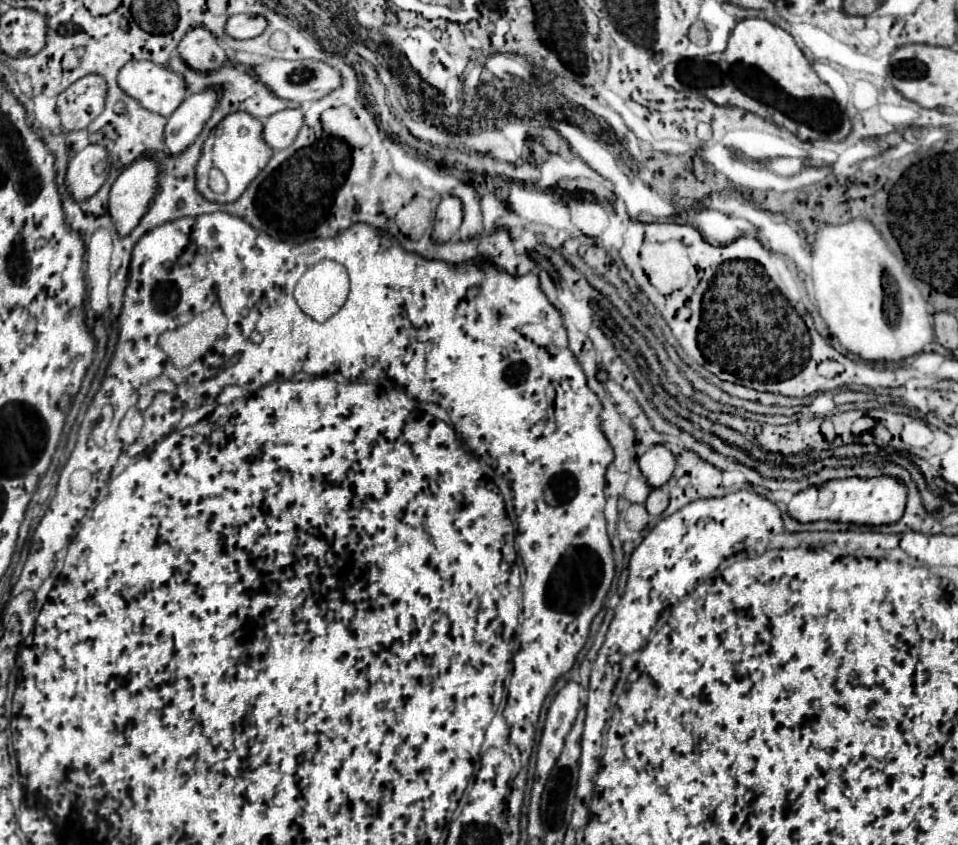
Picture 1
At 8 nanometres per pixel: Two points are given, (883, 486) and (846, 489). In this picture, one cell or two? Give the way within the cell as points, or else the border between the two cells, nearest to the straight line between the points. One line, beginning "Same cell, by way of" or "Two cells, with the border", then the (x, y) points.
Same cell, by way of (879, 485)

